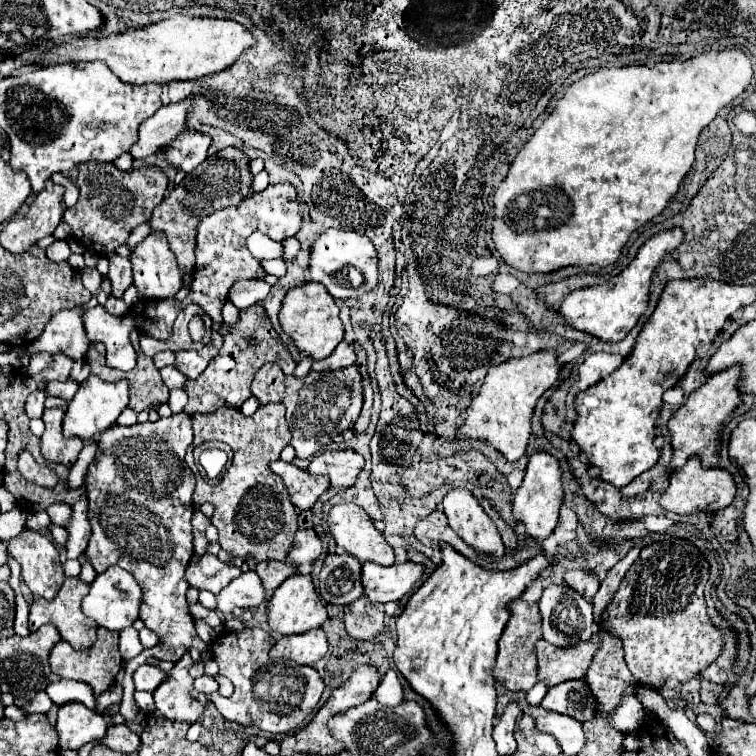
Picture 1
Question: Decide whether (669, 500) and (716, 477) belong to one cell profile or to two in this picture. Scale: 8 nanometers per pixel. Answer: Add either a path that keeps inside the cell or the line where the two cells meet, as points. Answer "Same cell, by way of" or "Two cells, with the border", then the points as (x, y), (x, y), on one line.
Same cell, by way of (694, 486)

